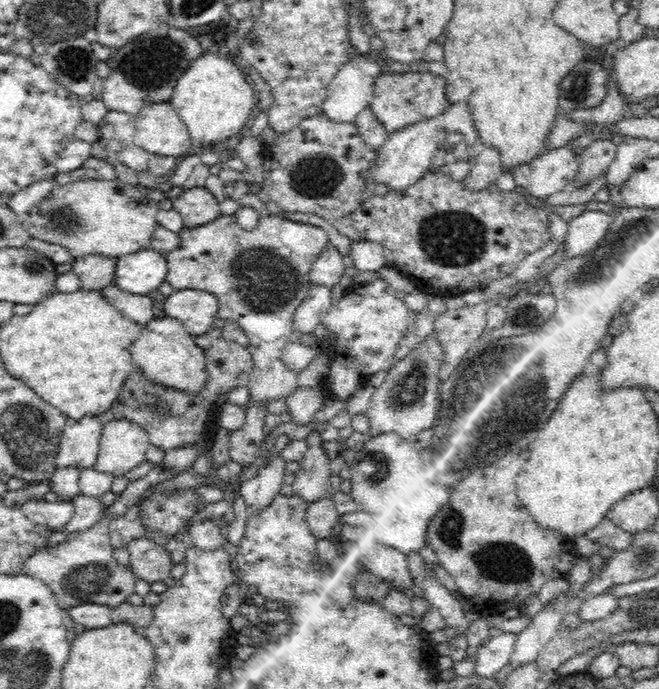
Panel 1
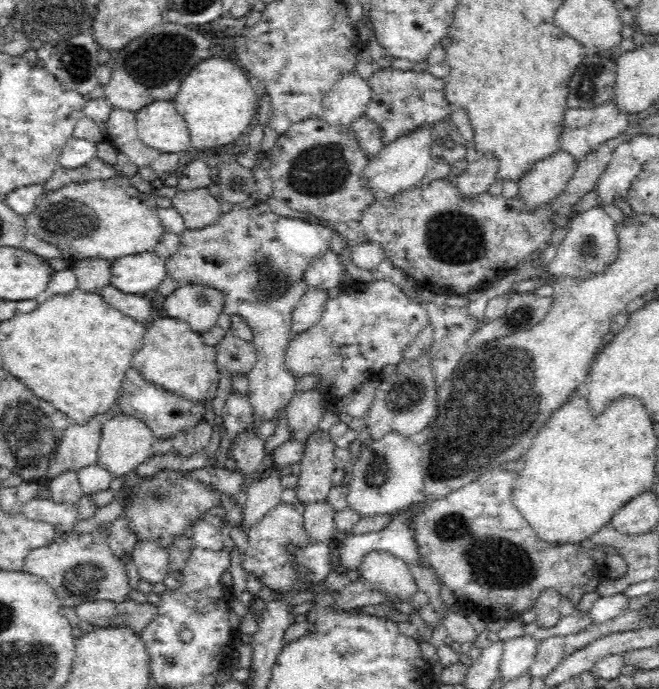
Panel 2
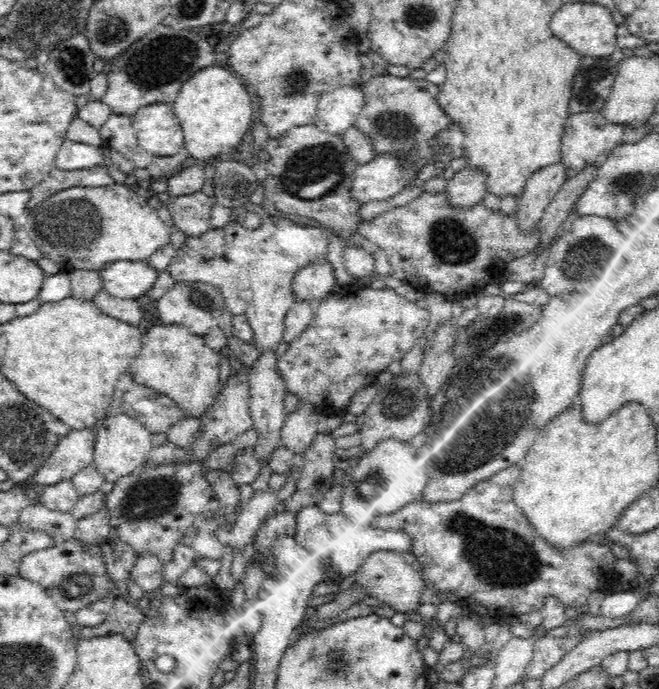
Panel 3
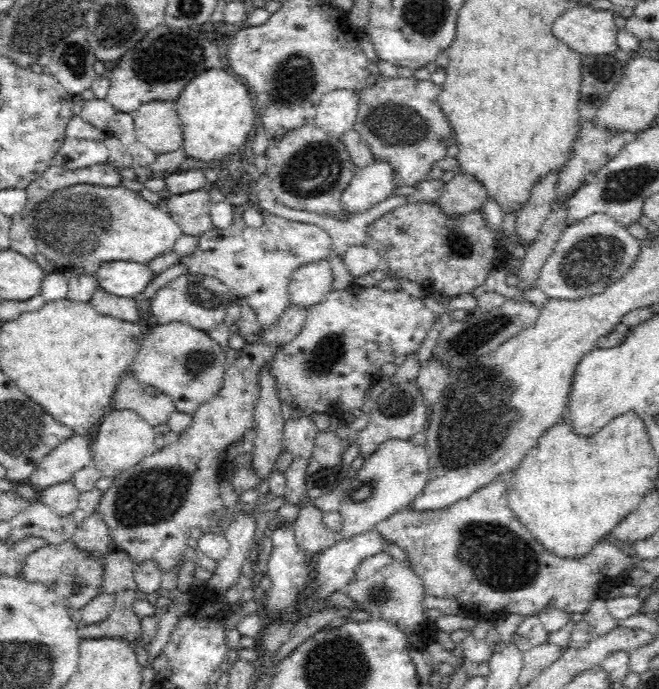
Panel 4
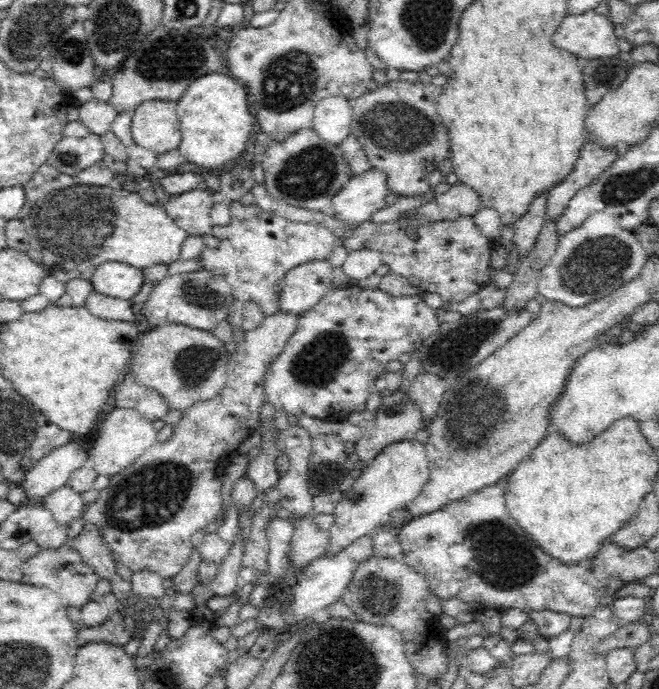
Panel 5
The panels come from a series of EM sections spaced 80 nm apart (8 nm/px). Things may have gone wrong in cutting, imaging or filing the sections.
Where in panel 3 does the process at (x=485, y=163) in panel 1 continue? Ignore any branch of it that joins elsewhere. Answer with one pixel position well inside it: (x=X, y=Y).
(x=468, y=187)

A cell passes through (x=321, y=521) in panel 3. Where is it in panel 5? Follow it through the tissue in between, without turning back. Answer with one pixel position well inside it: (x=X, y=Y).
(x=310, y=542)

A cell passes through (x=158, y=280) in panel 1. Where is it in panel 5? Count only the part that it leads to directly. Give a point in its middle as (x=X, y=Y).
(x=119, y=280)

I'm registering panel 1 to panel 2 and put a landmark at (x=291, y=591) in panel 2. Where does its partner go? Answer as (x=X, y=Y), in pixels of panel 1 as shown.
(x=289, y=594)

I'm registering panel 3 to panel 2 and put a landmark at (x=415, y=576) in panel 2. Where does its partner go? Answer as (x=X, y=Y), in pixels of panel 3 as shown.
(x=418, y=573)

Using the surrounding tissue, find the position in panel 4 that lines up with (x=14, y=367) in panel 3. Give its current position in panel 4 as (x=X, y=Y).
(x=17, y=364)

